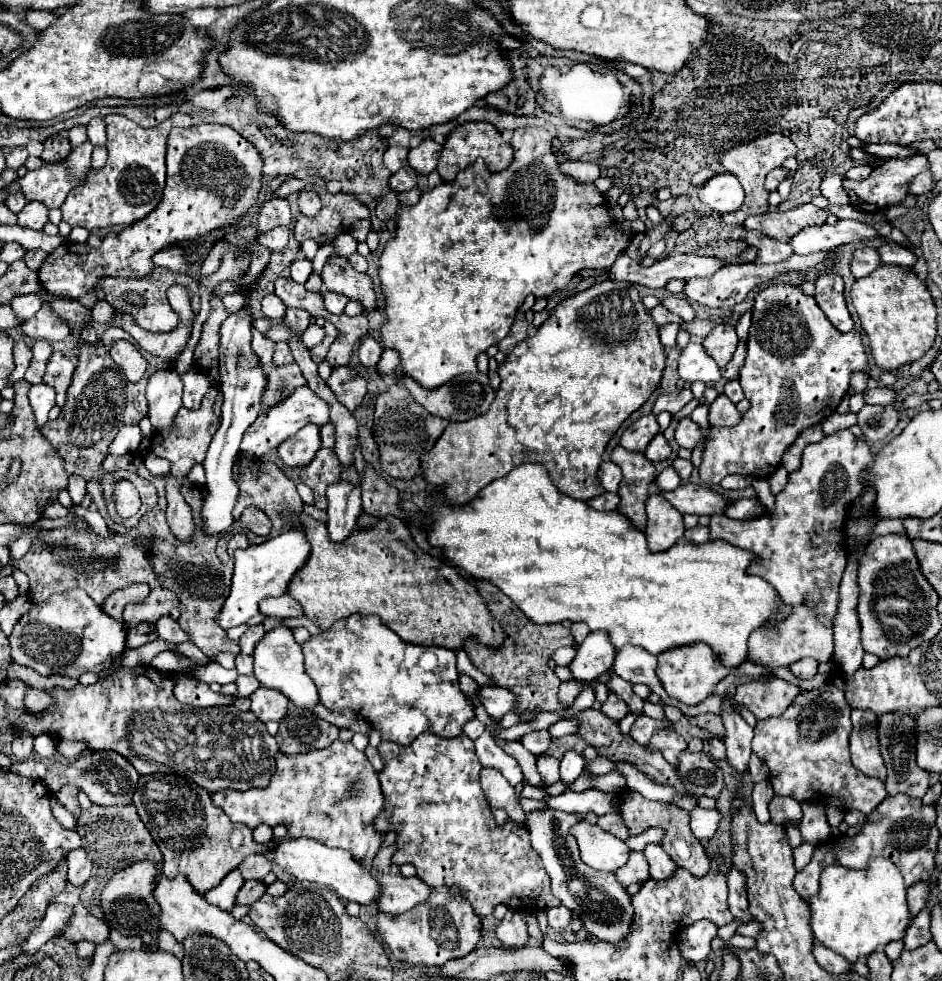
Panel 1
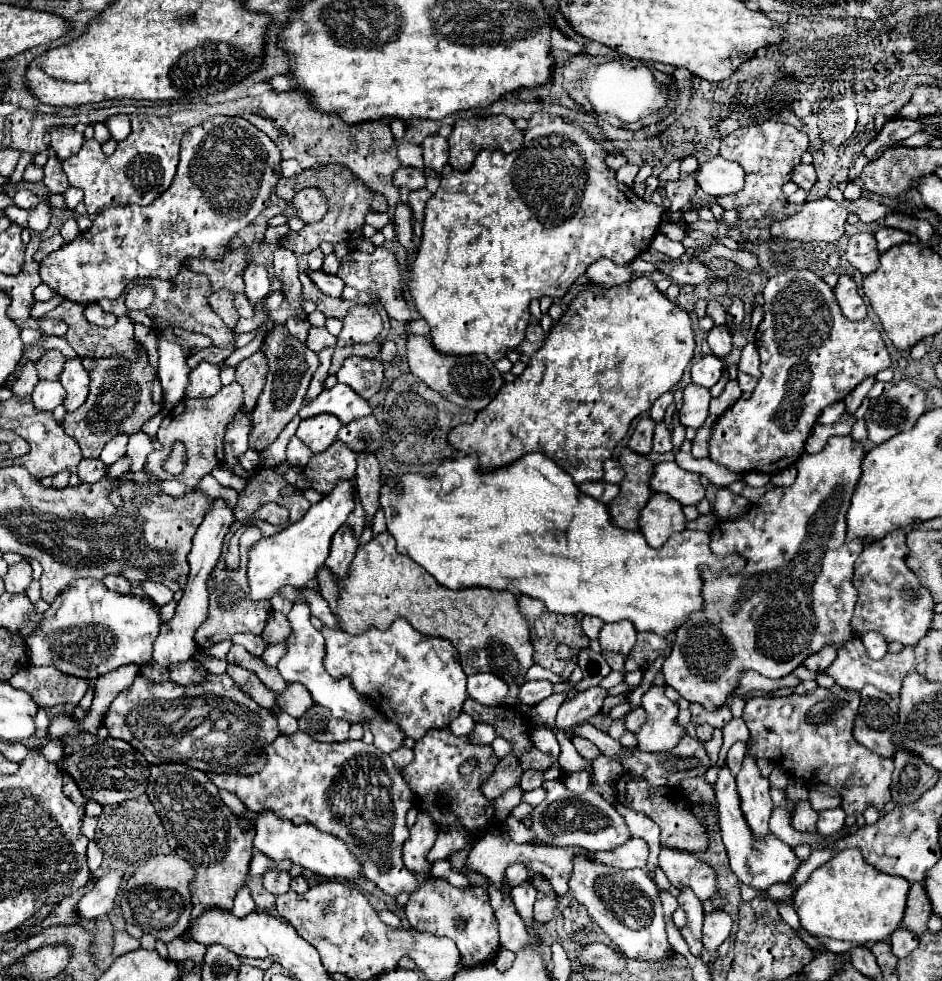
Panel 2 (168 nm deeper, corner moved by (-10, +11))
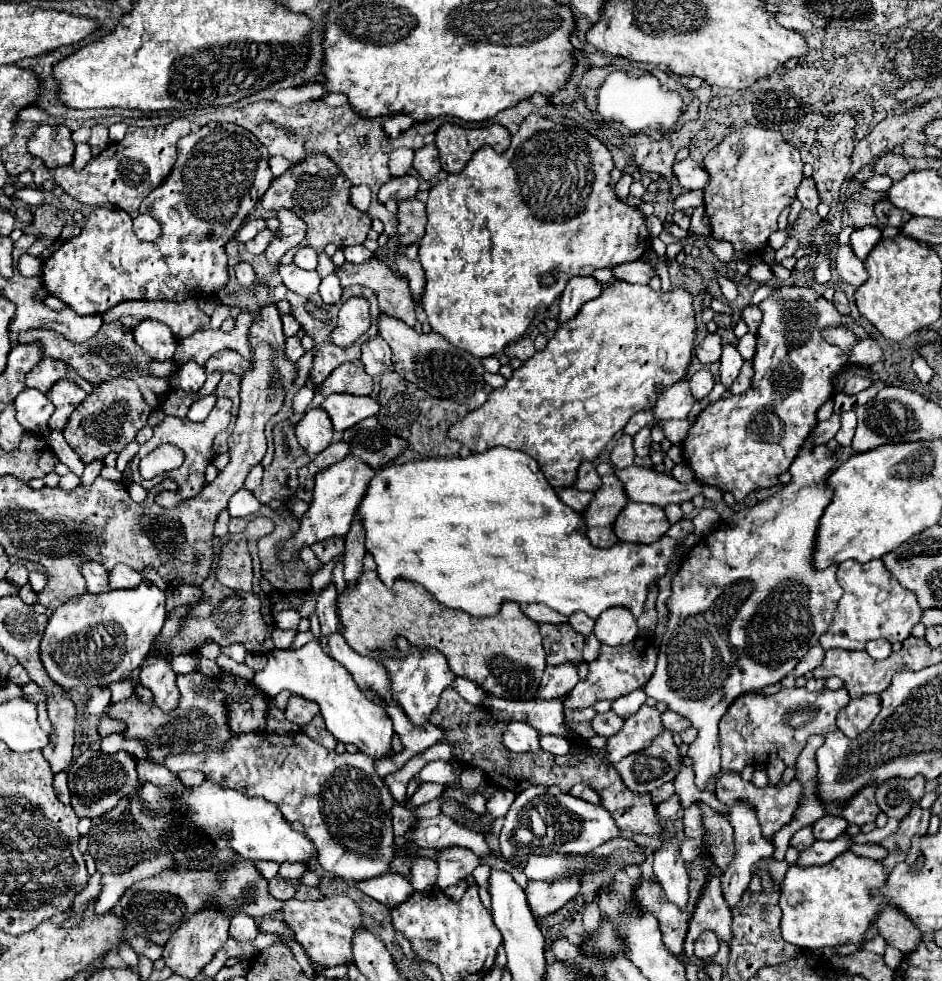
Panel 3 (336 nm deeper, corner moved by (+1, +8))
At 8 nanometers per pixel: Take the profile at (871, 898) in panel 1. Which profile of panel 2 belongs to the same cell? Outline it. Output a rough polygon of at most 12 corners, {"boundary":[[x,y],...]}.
{"boundary":[[843,850],[793,894],[815,936],[875,944],[909,882]]}

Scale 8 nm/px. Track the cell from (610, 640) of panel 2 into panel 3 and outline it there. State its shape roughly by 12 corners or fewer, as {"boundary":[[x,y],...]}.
{"boundary":[[610,607],[596,619],[600,643],[616,647],[638,635],[628,607]]}

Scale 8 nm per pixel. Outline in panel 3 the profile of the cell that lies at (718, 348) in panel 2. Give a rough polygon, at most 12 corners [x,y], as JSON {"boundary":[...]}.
{"boundary":[[718,333],[706,335],[696,347],[702,365],[720,361],[722,339]]}

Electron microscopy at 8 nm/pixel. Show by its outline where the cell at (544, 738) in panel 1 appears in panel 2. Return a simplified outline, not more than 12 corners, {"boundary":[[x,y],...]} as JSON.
{"boundary":[[593,686],[565,702],[555,730],[573,728],[603,708],[607,690]]}

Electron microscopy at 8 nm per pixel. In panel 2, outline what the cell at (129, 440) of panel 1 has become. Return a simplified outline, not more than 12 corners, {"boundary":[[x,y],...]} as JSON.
{"boundary":[[115,436],[101,452],[111,466],[125,456],[129,436]]}

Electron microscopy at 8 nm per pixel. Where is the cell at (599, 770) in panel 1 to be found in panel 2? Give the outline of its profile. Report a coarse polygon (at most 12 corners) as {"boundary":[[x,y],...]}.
{"boundary":[[575,736],[573,746],[587,762],[601,756],[595,744]]}

